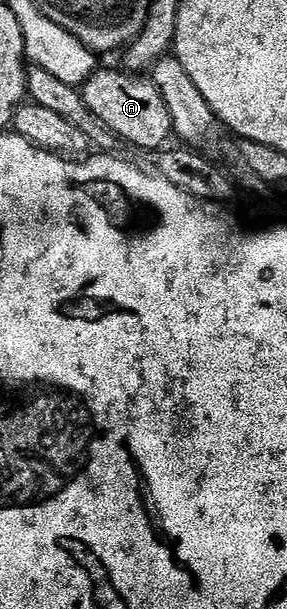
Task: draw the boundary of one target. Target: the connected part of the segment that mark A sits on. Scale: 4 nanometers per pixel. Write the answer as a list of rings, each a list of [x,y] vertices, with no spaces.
[[[102,68],[93,72],[81,86],[80,91],[88,110],[119,141],[127,140],[138,148],[161,149],[165,145],[162,143],[171,139],[172,129],[168,106],[164,106],[160,90],[156,90],[153,79],[115,68]]]

